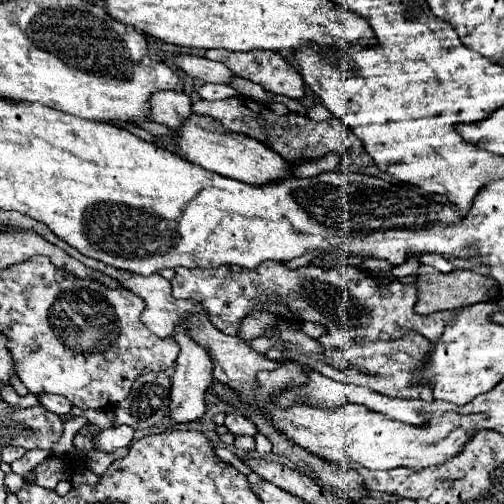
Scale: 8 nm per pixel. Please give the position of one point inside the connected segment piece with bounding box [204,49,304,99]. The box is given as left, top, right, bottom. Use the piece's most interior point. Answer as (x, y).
(267, 68)

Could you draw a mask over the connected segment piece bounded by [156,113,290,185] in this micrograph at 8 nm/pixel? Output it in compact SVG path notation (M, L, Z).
M192 113L186 123L180 125L180 129L172 131L170 135L160 135L156 137L156 145L180 155L182 159L196 163L212 173L220 173L224 177L232 177L232 179L240 179L244 183L270 183L270 181L278 181L290 175L290 167L284 163L284 159L272 151L270 147L266 147L264 143L242 135L242 133L232 133L226 131L222 123L218 123L214 117L208 115L196 115Z

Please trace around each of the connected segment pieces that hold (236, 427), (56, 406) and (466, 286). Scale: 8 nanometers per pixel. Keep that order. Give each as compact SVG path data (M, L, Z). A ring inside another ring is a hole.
M228 413L224 425L234 435L256 435L256 431L258 431L250 419L246 419L246 417L238 415L238 413Z
M38 395L42 405L58 415L66 415L72 411L72 403L68 403L68 399L64 399L64 395Z
M420 265L418 271L416 271L416 289L418 289L418 301L414 305L414 311L420 313L420 315L428 315L428 313L436 313L436 311L444 311L444 309L460 309L460 307L466 307L466 305L472 305L472 303L480 303L480 301L494 301L498 299L498 289L500 285L486 277L486 275L480 275L472 269L456 269L448 275L440 273L438 269L434 267L428 267L428 265Z

